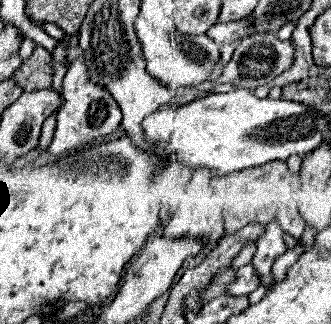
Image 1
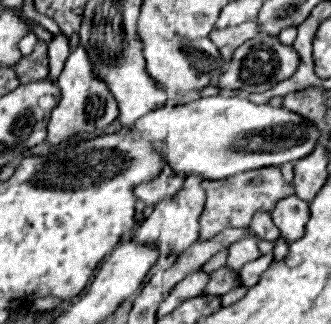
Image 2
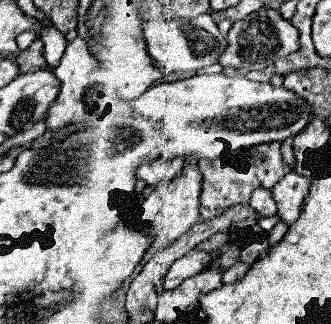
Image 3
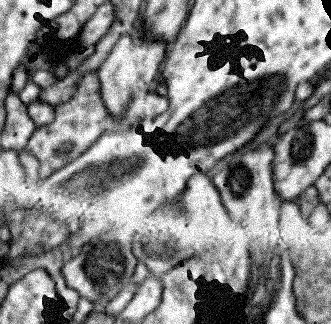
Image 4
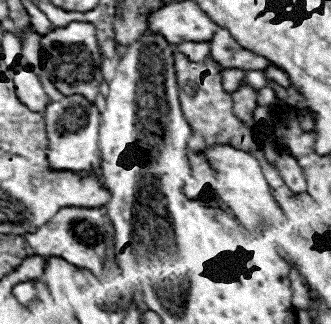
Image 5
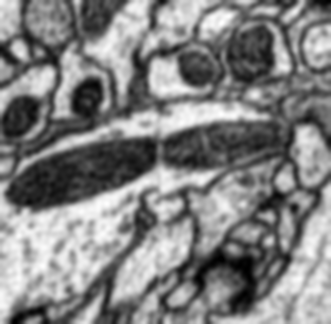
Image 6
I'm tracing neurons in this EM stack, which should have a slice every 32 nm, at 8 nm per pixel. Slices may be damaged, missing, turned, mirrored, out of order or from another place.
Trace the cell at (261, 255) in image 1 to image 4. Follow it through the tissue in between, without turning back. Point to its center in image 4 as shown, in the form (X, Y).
(43, 79)

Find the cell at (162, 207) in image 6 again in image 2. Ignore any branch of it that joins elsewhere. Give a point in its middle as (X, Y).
(165, 187)

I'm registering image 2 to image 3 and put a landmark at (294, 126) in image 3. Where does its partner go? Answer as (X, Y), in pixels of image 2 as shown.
(296, 149)

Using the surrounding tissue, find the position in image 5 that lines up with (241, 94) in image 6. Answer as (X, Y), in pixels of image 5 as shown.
(105, 78)

